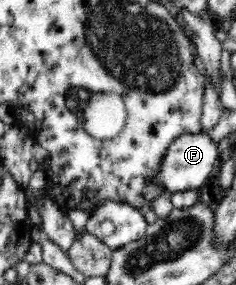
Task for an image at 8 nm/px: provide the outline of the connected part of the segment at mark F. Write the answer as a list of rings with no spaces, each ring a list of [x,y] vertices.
[[[206,132],[189,133],[181,135],[180,138],[175,139],[175,142],[169,147],[161,171],[157,175],[157,182],[163,184],[166,193],[177,193],[188,190],[200,189],[209,179],[215,161],[219,157],[218,143]]]

